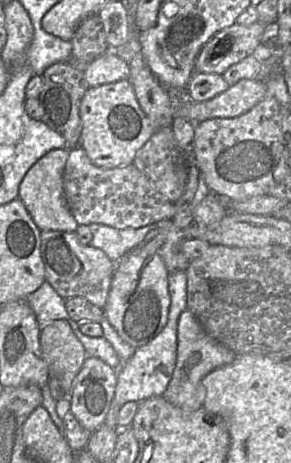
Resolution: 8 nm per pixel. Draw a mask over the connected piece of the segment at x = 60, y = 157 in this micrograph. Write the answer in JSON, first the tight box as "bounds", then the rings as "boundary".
{"bounds":[18,149,78,233],"boundary":[[[68,149],[50,150],[27,171],[20,183],[18,198],[40,231],[53,230],[75,233],[78,227],[63,193],[63,173],[68,154]]]}

